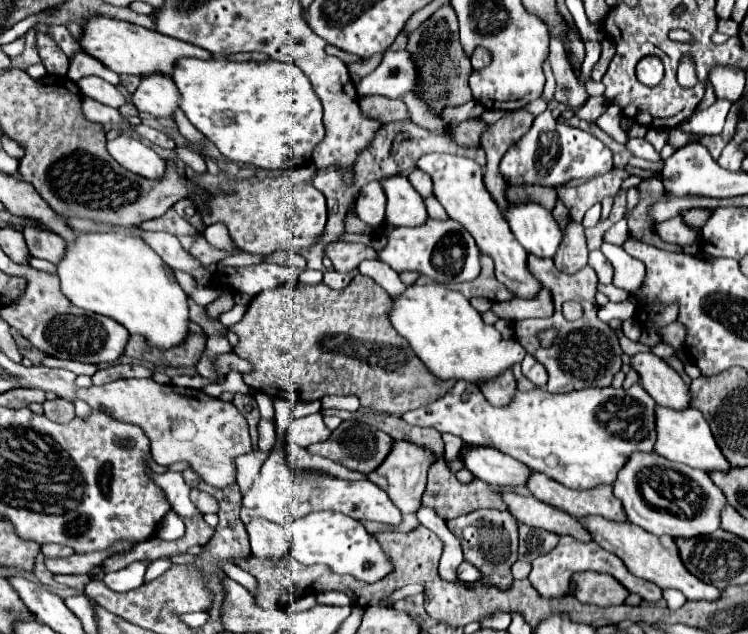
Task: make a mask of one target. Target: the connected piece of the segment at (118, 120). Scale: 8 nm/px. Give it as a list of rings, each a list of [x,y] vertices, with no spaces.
[[[84,97],[84,101],[82,101],[82,111],[84,111],[84,117],[90,119],[90,121],[124,129],[124,119],[122,119],[122,115],[118,113],[118,109],[112,109],[112,107],[108,107],[108,105],[102,105],[102,103],[98,103],[98,101],[90,99],[90,97]]]

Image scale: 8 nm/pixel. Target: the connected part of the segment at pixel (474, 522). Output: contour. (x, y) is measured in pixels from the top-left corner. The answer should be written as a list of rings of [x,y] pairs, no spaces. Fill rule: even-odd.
[[[480,509],[464,515],[464,519],[452,519],[446,525],[452,535],[456,535],[462,543],[464,559],[478,567],[482,573],[486,573],[486,581],[482,583],[494,583],[502,589],[510,587],[510,567],[518,557],[518,523],[516,519],[512,519],[512,515],[498,509]]]

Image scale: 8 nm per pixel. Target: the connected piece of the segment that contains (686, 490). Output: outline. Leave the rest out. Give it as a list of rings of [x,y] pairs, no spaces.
[[[632,455],[614,483],[614,495],[622,501],[628,519],[644,531],[662,537],[696,537],[720,529],[722,509],[728,505],[726,495],[712,479],[698,469],[672,463],[662,455]]]

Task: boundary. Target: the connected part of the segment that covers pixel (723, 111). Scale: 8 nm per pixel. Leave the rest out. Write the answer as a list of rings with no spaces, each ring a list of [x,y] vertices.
[[[718,99],[712,107],[704,109],[704,111],[698,109],[690,119],[680,125],[680,128],[686,133],[718,135],[720,129],[724,127],[724,121],[726,121],[730,107],[732,107],[730,103],[726,103],[724,99]]]

